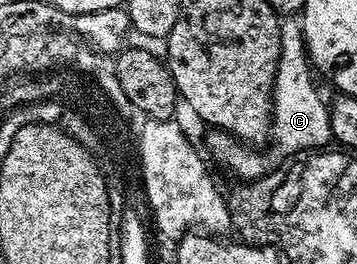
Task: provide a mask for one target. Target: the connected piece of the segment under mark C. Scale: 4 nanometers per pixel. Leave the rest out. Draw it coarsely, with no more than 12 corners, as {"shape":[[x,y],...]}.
{"shape":[[296,19],[281,20],[271,141],[285,158],[333,140]]}

